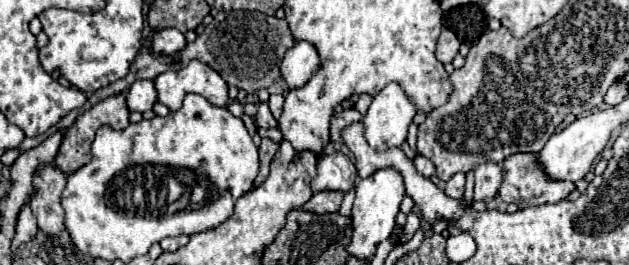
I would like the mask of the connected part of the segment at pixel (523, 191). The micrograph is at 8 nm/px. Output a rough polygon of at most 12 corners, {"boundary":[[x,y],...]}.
{"boundary":[[508,156],[500,198],[518,208],[556,204],[576,190],[552,184],[536,156]]}

